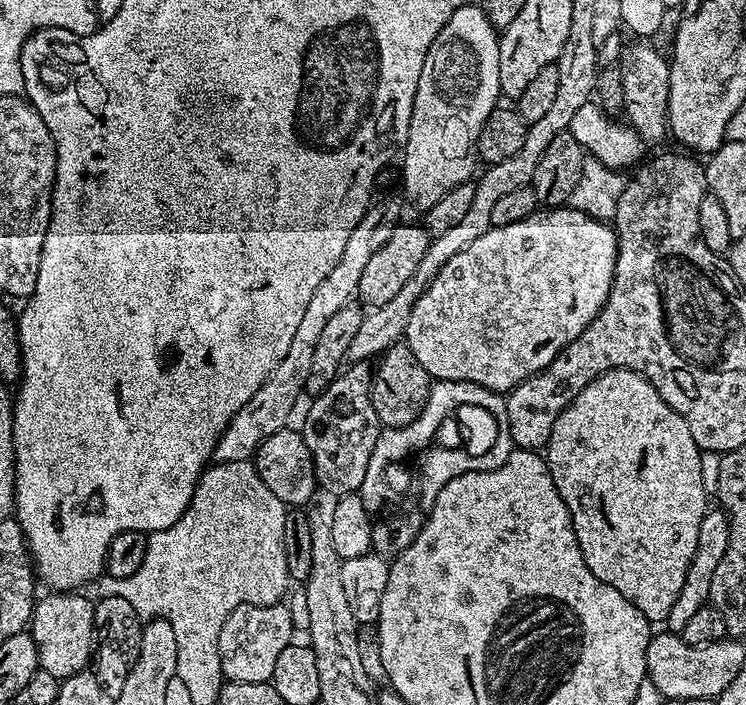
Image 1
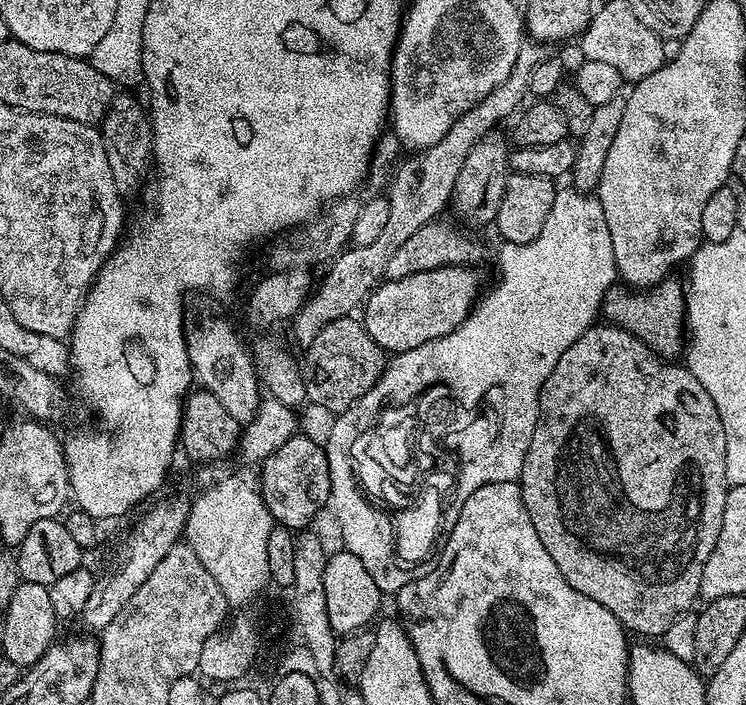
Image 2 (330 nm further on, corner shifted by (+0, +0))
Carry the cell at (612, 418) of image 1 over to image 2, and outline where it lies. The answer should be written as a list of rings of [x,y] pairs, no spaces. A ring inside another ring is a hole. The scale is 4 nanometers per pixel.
[[[597,322],[587,328],[582,338],[578,338],[562,358],[558,358],[558,366],[550,370],[550,378],[546,378],[540,387],[540,413],[518,481],[526,514],[530,514],[530,522],[542,546],[546,546],[546,554],[550,554],[554,566],[562,570],[562,578],[566,578],[578,594],[586,594],[586,598],[594,598],[598,606],[606,606],[606,610],[610,610],[610,614],[614,614],[629,633],[637,632],[640,638],[663,637],[673,622],[685,615],[692,603],[697,603],[702,566],[706,566],[706,558],[710,558],[710,550],[714,550],[714,542],[718,542],[722,510],[726,510],[726,494],[730,487],[726,474],[726,430],[722,418],[718,418],[718,406],[714,406],[714,398],[706,394],[706,386],[694,378],[692,371],[683,363],[676,363],[680,362],[665,362],[650,350],[650,346],[646,346],[646,342],[617,324]]]

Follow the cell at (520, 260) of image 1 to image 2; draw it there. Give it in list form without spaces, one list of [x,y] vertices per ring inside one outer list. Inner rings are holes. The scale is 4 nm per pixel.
[[[472,266],[439,268],[422,270],[422,274],[410,274],[401,280],[385,279],[363,305],[365,330],[388,354],[414,350],[450,334],[468,317],[481,295],[476,271]]]

